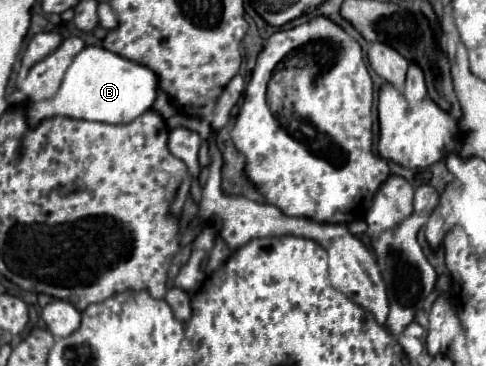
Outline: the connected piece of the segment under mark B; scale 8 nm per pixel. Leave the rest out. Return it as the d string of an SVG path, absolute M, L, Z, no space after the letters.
M84 47L68 67L58 93L52 99L42 103L32 103L30 119L40 121L44 117L72 117L84 121L102 121L102 123L130 123L152 107L156 101L158 85L156 75L130 59L124 59L104 47Z

